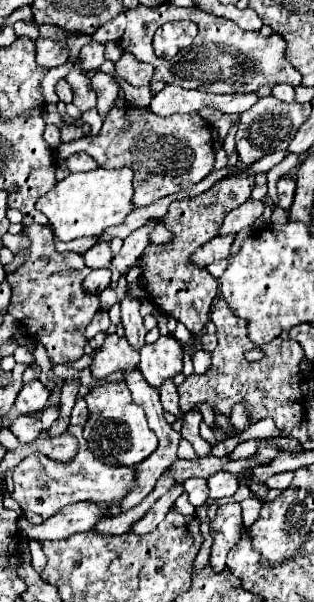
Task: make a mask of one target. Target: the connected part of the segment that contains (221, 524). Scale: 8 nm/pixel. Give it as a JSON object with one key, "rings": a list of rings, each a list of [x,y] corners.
{"rings":[[[238,503],[220,505],[216,519],[210,521],[210,535],[214,539],[210,553],[210,567],[216,573],[222,573],[226,569],[226,555],[240,541],[240,531],[242,531],[240,505]]]}

